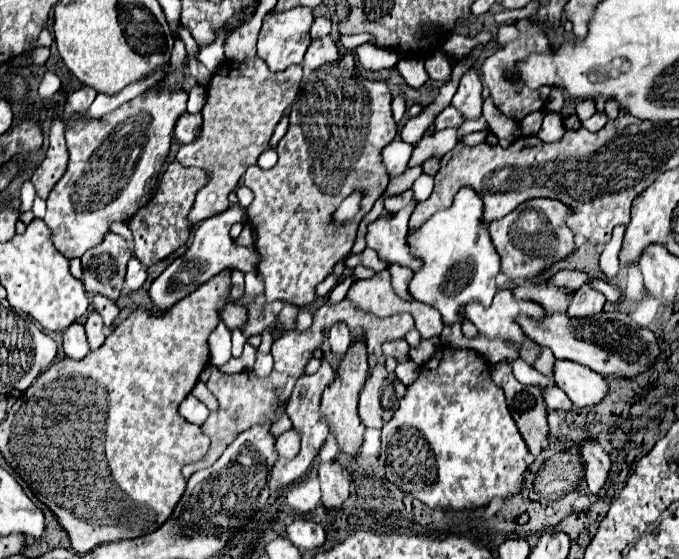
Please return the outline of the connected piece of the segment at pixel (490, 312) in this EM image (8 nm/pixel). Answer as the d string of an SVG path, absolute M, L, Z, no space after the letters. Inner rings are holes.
M498 290L490 308L484 308L480 302L470 302L462 310L462 316L468 318L480 334L488 338L506 338L522 346L520 354L528 362L532 362L540 348L536 344L530 344L522 332L518 332L518 324L514 324L514 316L542 316L542 308L538 304L530 304L530 300L516 300L512 290Z

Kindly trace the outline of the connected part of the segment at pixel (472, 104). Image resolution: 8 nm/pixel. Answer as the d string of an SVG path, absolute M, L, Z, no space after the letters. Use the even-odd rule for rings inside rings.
M470 66L462 78L460 86L452 98L452 106L462 112L466 120L480 118L482 116L482 80L480 80L480 70L476 66Z

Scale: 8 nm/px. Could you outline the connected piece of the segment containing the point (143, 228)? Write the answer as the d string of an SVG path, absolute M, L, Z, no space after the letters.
M172 162L168 170L162 174L158 188L150 200L148 206L142 208L142 212L134 214L128 220L128 228L134 236L134 256L144 264L152 266L172 252L176 252L182 244L186 244L190 236L190 224L186 220L186 214L190 212L194 204L194 196L200 188L208 184L208 174L202 168L184 168L178 162Z

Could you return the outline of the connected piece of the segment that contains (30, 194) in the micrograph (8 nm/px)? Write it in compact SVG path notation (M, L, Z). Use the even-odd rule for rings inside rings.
M28 180L28 182L24 182L24 186L20 189L21 200L21 212L26 212L32 209L34 198L36 198L36 194L34 194L34 186L32 186L32 182Z

